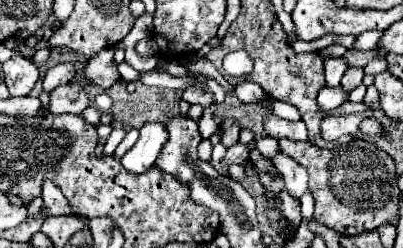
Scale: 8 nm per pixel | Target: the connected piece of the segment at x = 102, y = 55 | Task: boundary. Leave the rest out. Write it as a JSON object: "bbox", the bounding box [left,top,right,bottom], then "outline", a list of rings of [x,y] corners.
{"bbox":[83,48,119,88],"outline":[[[105,48],[99,54],[95,54],[95,58],[89,58],[83,68],[83,76],[87,78],[87,82],[99,88],[113,86],[119,78],[117,64],[113,62],[113,48]]]}

